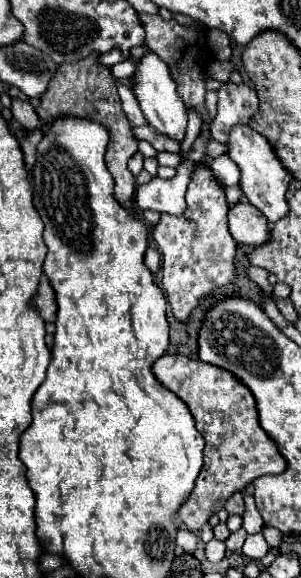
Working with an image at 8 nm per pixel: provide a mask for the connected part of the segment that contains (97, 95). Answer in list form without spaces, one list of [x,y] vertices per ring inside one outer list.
[[[92,54],[92,58],[84,58],[74,64],[60,64],[52,82],[48,84],[48,90],[40,98],[40,106],[36,108],[36,114],[40,116],[42,124],[52,124],[58,118],[68,116],[68,114],[74,114],[76,118],[88,118],[88,120],[102,124],[110,132],[110,142],[106,150],[106,166],[116,180],[116,200],[126,210],[132,210],[136,178],[128,170],[128,160],[132,154],[136,154],[138,140],[132,136],[128,118],[124,118],[124,112],[120,110],[116,80],[110,76],[110,68],[96,64],[96,60],[98,56]]]

